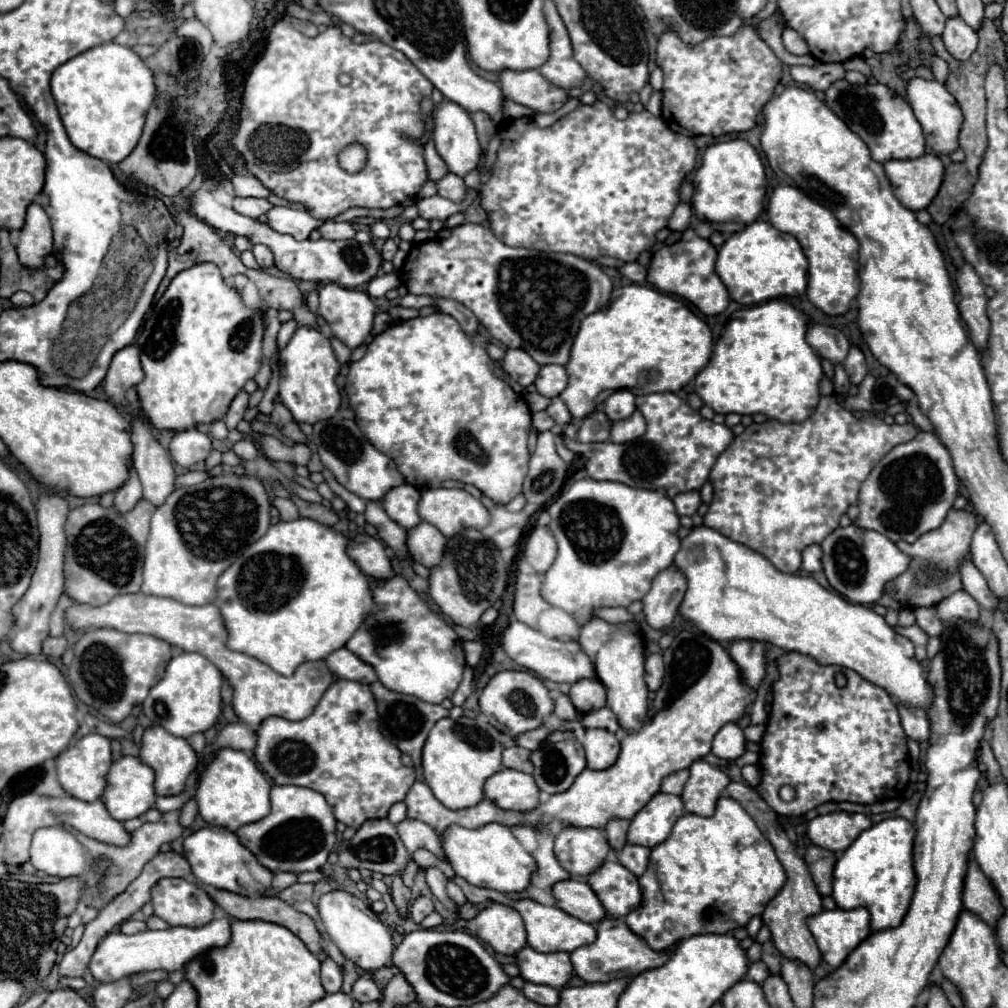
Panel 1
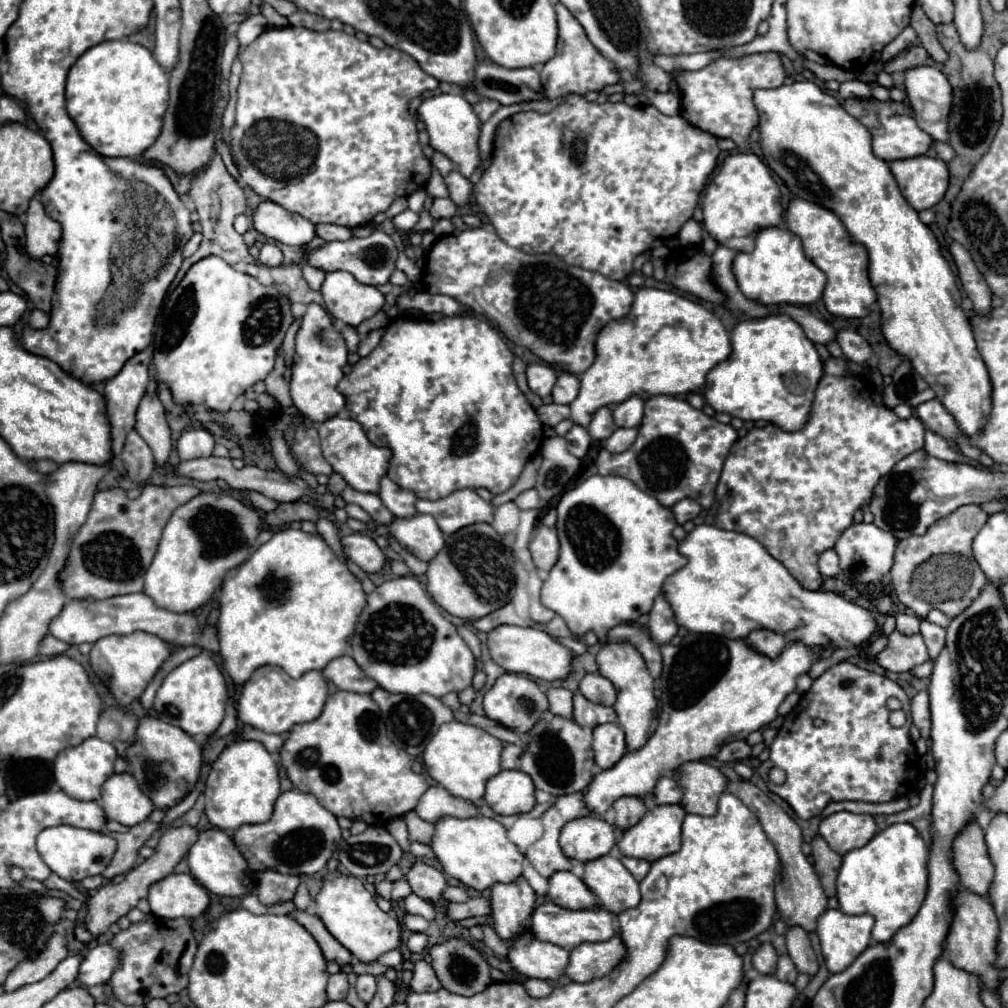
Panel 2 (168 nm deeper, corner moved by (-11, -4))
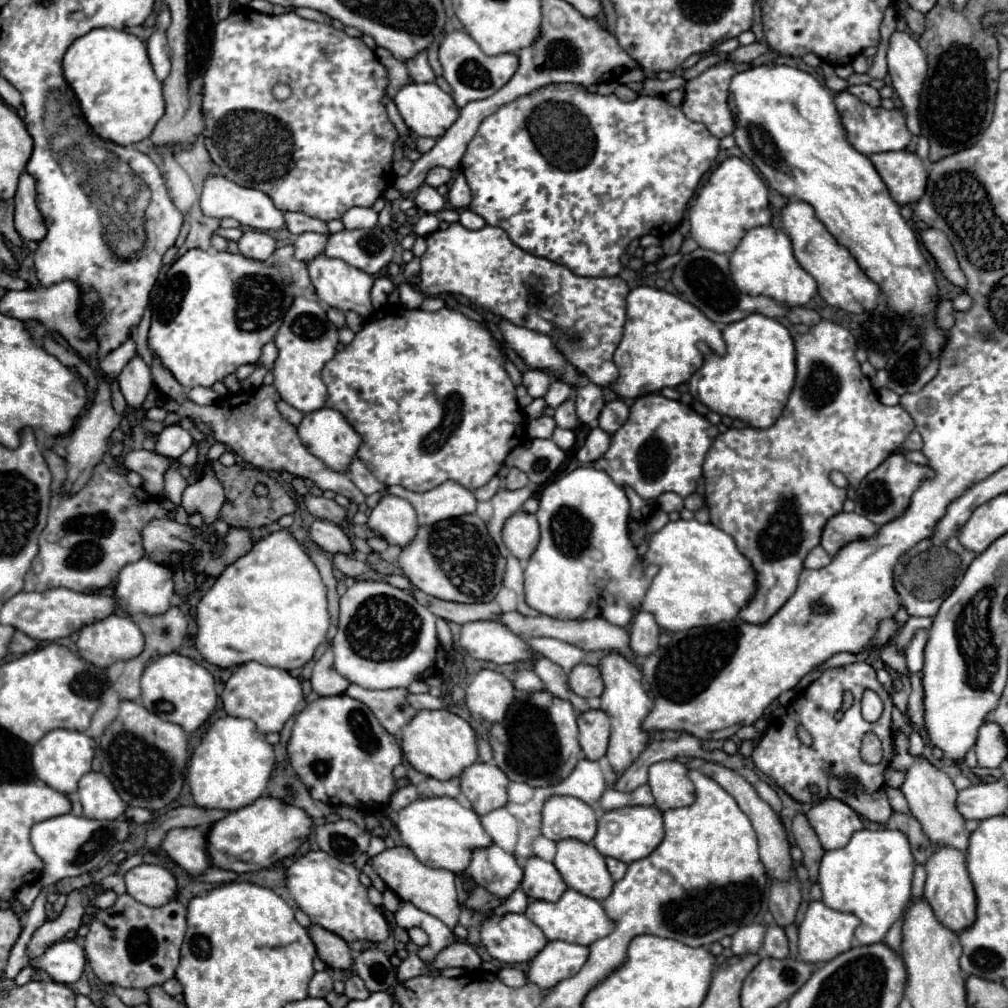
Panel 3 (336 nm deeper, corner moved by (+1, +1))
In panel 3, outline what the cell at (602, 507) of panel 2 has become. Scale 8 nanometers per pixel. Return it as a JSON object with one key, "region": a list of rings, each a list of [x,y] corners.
{"region":[[[578,467],[550,483],[540,495],[540,509],[536,513],[540,543],[524,571],[526,603],[554,619],[580,619],[588,607],[596,607],[606,621],[628,625],[634,611],[642,605],[652,577],[658,573],[656,565],[646,567],[644,559],[638,555],[628,531],[628,513],[630,501],[626,491],[600,469]]]}

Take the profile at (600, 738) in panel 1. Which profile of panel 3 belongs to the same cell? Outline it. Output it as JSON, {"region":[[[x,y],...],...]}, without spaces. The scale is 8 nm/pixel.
{"region":[[[590,709],[578,717],[580,747],[590,761],[600,761],[608,749],[610,721],[604,711]]]}

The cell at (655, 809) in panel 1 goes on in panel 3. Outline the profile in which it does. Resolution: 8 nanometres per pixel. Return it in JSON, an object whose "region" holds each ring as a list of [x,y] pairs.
{"region":[[[628,805],[606,811],[598,819],[598,833],[592,843],[604,857],[614,857],[624,863],[632,863],[638,861],[640,857],[648,857],[648,853],[652,853],[652,849],[656,849],[656,845],[660,845],[662,839],[664,839],[664,819],[660,809],[656,809],[654,805],[650,807]]]}

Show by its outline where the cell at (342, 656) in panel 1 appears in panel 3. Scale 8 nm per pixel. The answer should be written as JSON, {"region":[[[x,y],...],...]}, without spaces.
{"region":[[[330,647],[316,661],[314,671],[312,671],[312,677],[310,677],[310,683],[312,683],[312,689],[318,695],[322,695],[322,697],[342,695],[348,689],[350,681],[346,677],[342,677],[340,673],[336,673],[336,669],[334,669],[334,655],[332,655]]]}

